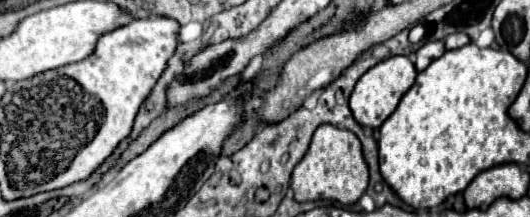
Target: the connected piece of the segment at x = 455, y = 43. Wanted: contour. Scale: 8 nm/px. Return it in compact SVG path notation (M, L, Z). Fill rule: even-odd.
M449 34L445 38L445 48L447 50L455 50L455 48L461 48L461 46L465 46L469 42L471 42L471 38L467 34Z

